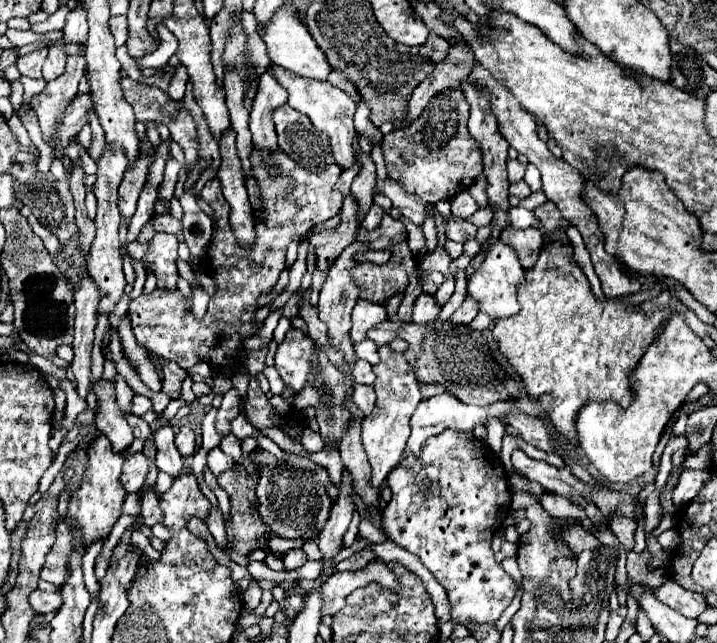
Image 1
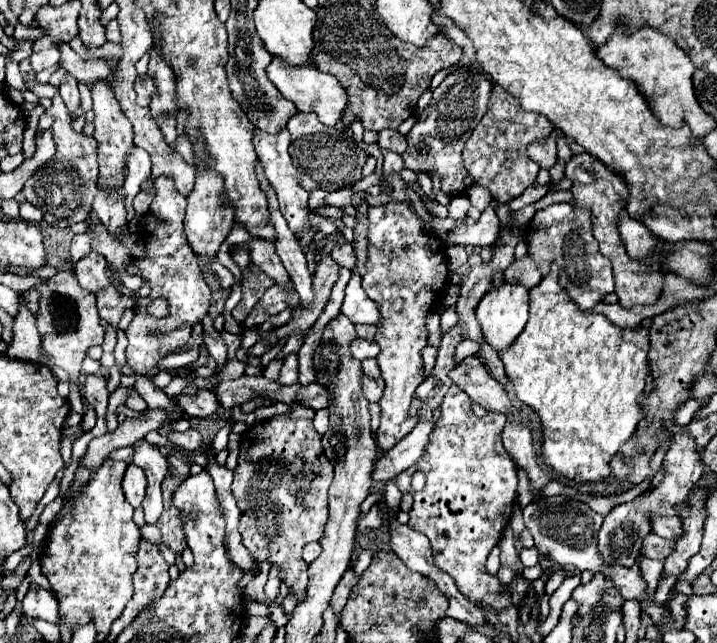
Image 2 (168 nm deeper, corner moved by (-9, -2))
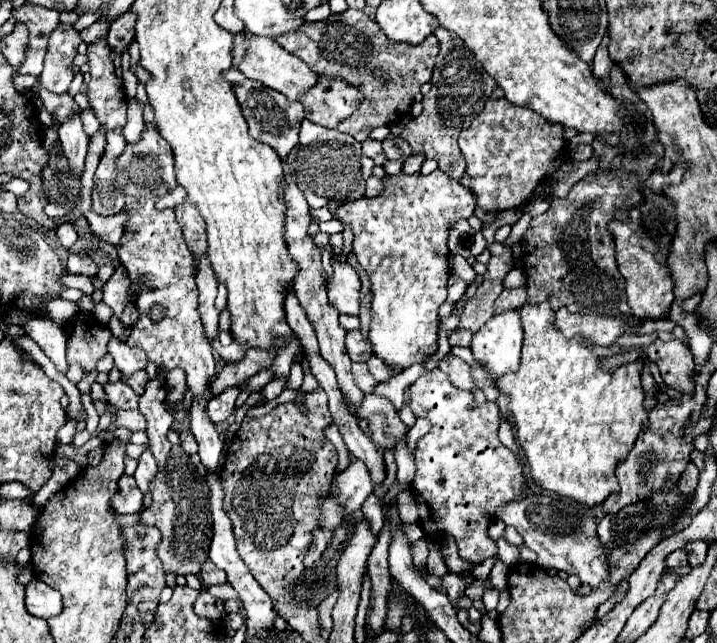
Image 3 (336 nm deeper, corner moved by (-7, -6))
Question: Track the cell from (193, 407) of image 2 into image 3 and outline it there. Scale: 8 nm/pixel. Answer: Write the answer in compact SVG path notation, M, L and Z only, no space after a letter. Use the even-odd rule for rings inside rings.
M231 388L231 390L223 390L223 394L217 394L215 398L211 398L211 402L207 404L209 418L215 424L225 422L235 412L237 396L239 396L239 388Z

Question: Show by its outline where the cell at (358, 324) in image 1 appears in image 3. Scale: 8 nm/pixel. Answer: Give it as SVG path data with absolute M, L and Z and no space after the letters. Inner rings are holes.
M329 246L329 254L331 254L331 268L333 268L333 274L327 284L329 302L339 310L339 314L357 316L359 314L359 288L361 288L357 272L349 266L349 262L335 260L331 246Z

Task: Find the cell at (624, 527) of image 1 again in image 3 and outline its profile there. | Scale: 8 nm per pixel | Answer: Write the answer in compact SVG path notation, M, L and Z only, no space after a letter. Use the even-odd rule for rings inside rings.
M675 550L667 556L667 568L677 568L687 564L687 552L685 550Z

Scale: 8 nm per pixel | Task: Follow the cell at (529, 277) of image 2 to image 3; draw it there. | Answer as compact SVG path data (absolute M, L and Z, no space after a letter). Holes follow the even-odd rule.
M515 288L515 290L503 290L501 296L495 300L495 314L503 312L503 310L513 310L513 308L521 308L527 302L527 288Z

